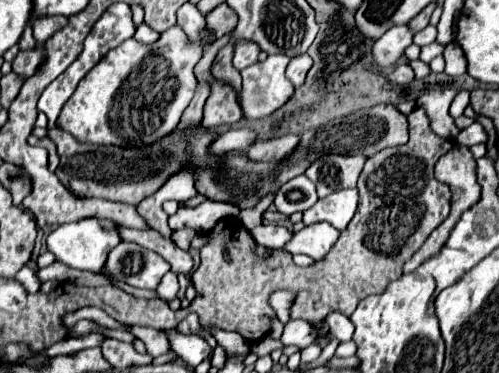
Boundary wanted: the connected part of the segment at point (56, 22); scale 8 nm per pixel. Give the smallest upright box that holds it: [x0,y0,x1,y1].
[31,16,67,44]

